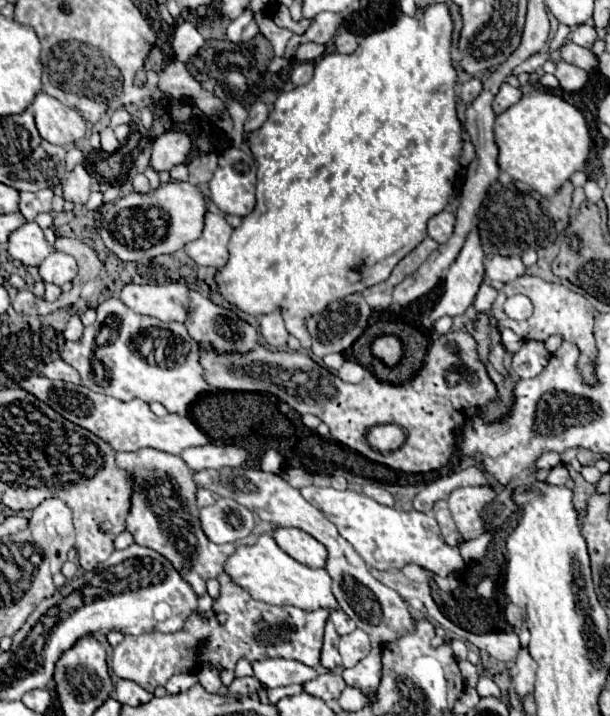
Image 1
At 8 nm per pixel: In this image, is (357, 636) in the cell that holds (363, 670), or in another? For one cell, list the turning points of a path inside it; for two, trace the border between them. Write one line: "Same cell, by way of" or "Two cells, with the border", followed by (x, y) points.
Two cells, with the border (343, 668), (354, 667), (358, 661), (361, 661), (370, 653), (372, 646)

